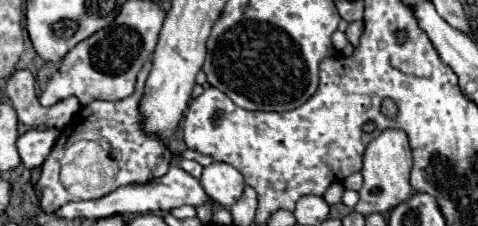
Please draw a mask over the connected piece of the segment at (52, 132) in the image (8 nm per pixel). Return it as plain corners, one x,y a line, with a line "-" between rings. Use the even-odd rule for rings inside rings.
57,128
47,130
29,130
17,138
17,150
23,160
23,166
29,170
41,168
43,160
49,156
55,140
59,136

